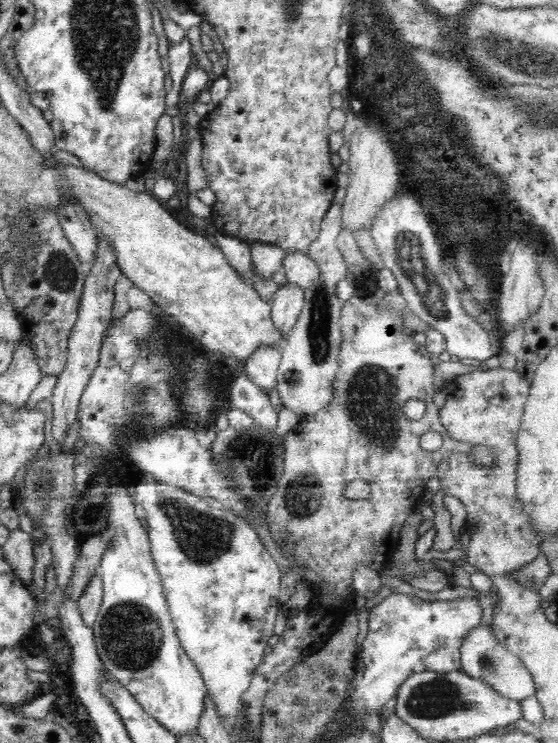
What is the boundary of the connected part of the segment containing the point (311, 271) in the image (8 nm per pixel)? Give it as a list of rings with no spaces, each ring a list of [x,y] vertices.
[[[288,251],[283,261],[284,272],[289,283],[298,286],[303,291],[312,286],[321,273],[317,262],[305,252]]]

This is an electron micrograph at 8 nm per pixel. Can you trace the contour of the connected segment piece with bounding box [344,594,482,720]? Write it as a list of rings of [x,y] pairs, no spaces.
[[[388,595],[367,618],[368,631],[355,668],[354,689],[344,704],[347,717],[363,720],[365,713],[380,717],[384,705],[397,696],[401,684],[417,672],[460,671],[460,644],[480,620],[482,608],[478,600],[422,602],[413,595]]]

